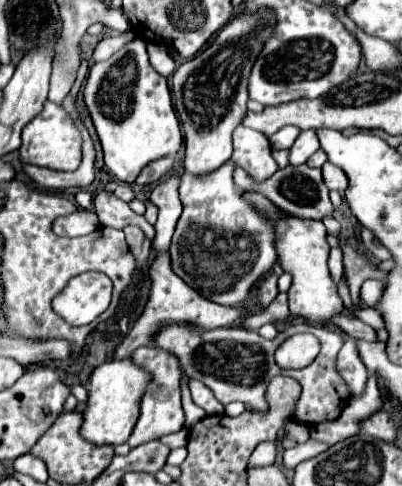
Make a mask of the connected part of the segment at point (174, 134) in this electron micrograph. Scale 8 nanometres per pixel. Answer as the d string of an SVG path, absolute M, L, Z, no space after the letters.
M135 38L133 42L129 42L121 50L117 50L109 60L97 62L91 68L87 88L85 88L85 104L89 108L93 124L97 128L99 140L103 144L105 166L121 182L133 184L147 164L151 164L159 158L165 158L165 156L175 156L183 144L183 136L181 136L179 120L173 110L167 78L157 74L153 70L153 66L149 64L149 56L147 56L143 38Z

